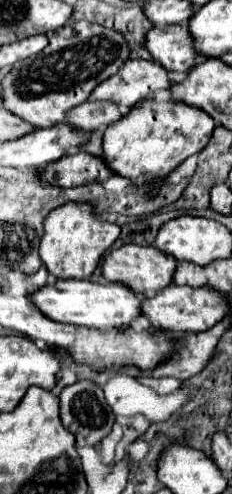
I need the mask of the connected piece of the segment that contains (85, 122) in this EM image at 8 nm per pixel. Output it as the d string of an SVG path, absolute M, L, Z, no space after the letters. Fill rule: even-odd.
M86 101L84 105L78 105L68 113L66 123L78 131L92 133L92 131L102 131L108 125L116 123L120 119L118 107L112 101Z

